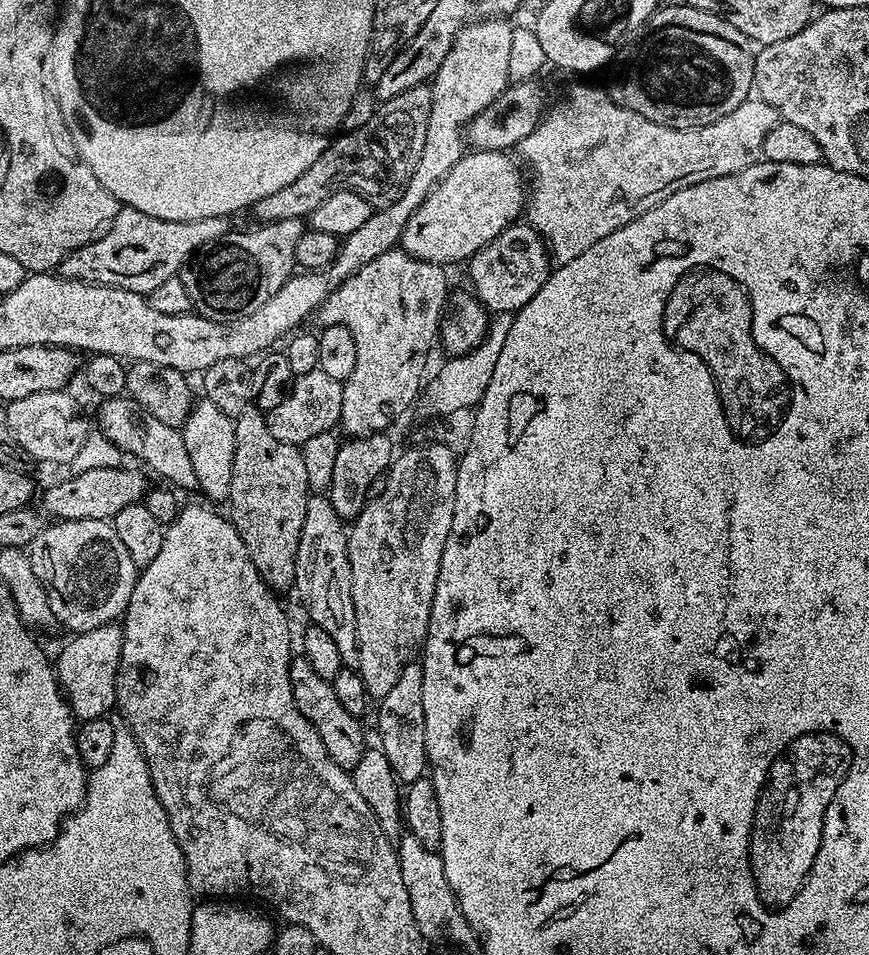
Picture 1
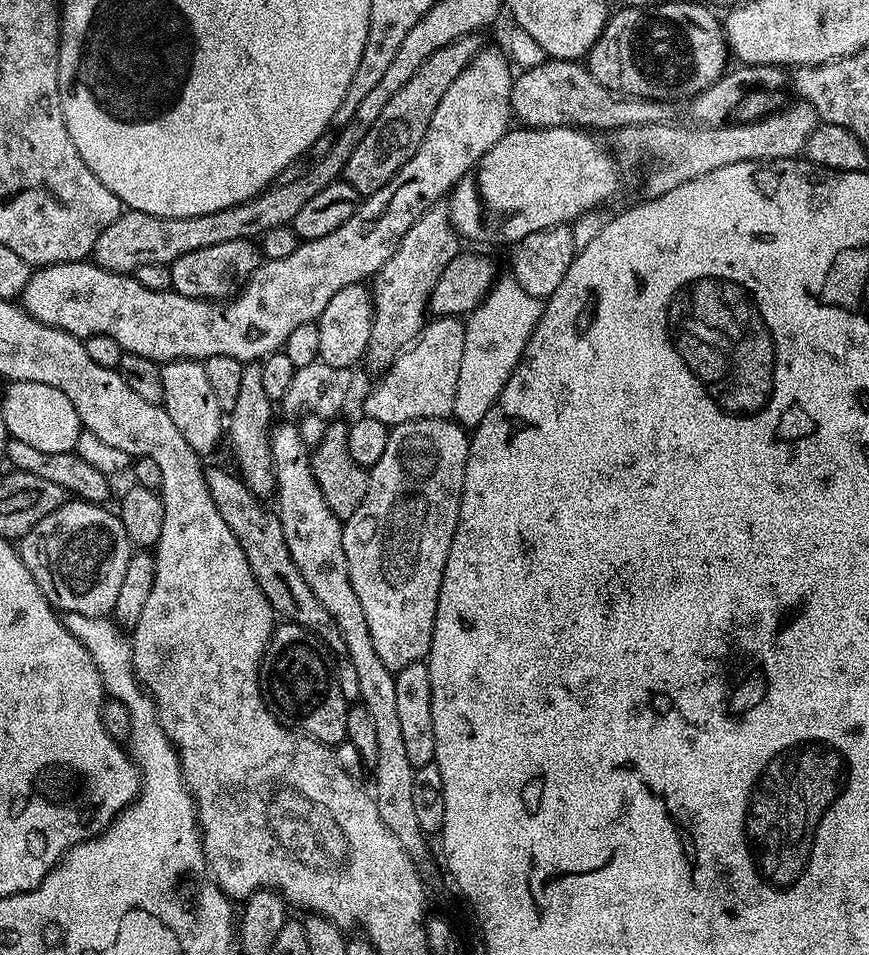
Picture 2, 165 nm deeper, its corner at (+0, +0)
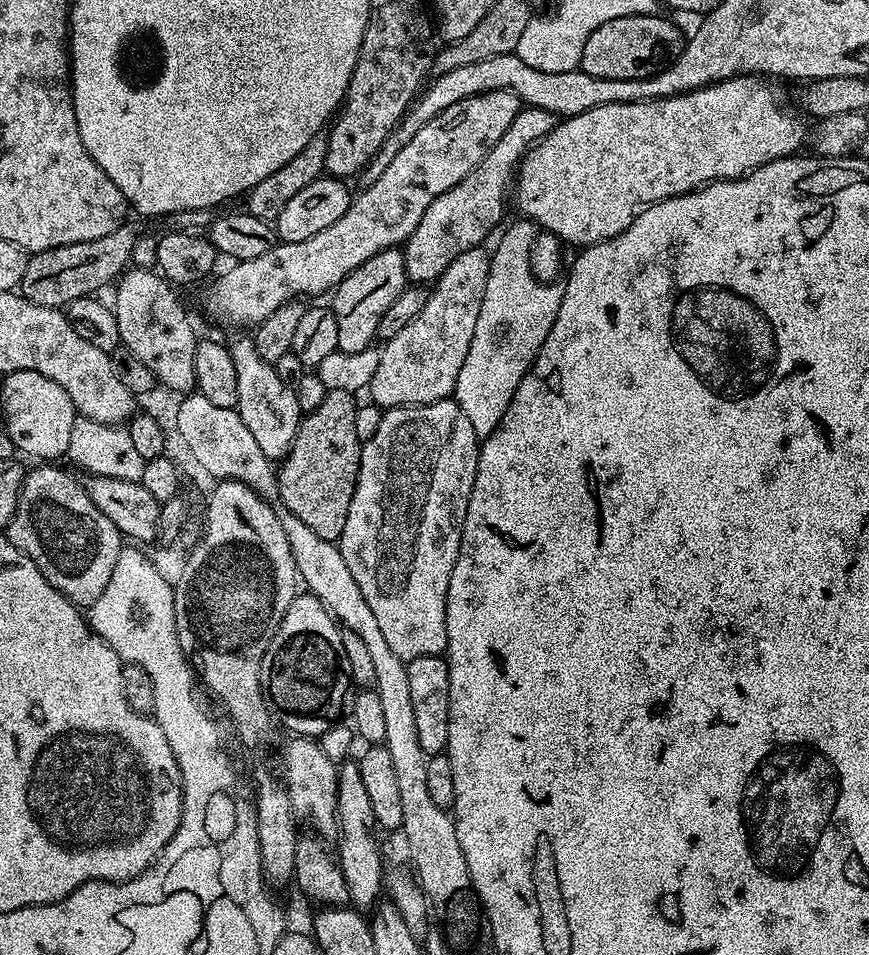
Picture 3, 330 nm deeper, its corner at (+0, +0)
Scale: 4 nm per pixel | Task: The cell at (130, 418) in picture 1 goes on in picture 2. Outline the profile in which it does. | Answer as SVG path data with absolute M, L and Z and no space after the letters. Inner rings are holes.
M205 467L204 477L206 486L210 490L210 498L214 498L214 506L218 506L218 514L222 514L222 519L226 526L238 538L242 550L246 554L246 562L250 562L250 570L262 590L262 594L268 599L273 613L277 617L283 618L287 623L297 624L310 634L314 634L333 653L339 654L345 651L342 640L342 630L338 630L338 622L314 598L314 590L302 578L302 570L294 566L294 558L290 554L290 546L286 546L286 534L282 534L282 522L279 515L271 507L268 508L261 497L255 494L244 485L244 481L239 475L227 472L224 468Z

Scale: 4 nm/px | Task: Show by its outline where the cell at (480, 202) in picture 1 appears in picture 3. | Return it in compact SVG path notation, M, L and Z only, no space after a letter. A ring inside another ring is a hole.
M756 74L734 76L730 80L720 80L717 84L707 84L704 88L695 88L693 92L682 92L674 96L665 96L659 100L635 100L629 104L598 106L594 110L586 110L577 116L561 119L550 130L550 134L546 134L534 147L529 148L524 159L521 160L519 168L516 169L514 200L516 196L516 208L520 211L519 215L533 221L537 229L543 230L545 233L552 233L565 245L587 246L622 234L622 230L629 228L634 222L634 218L638 218L638 214L642 214L642 210L646 210L658 202L681 196L687 192L694 192L697 188L703 188L705 184L713 184L716 180L737 180L738 177L746 176L758 166L768 164L772 160L781 160L784 156L797 155L803 149L800 147L804 144L805 117L799 111L796 113L794 109L786 106L783 94L772 84L775 83Z

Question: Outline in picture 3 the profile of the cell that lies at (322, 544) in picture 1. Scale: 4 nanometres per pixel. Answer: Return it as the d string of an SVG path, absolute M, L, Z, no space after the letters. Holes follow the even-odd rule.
M246 334L231 341L228 349L230 358L234 358L234 370L238 373L238 402L235 409L240 413L242 422L246 422L246 430L250 430L254 442L258 442L262 454L274 462L283 461L298 434L302 419L296 389L287 388L282 378L278 378L275 367L260 357L251 335Z

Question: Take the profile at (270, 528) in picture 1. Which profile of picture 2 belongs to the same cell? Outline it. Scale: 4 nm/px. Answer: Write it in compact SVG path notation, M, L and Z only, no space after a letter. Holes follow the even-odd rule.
M259 362L245 363L238 398L226 416L226 440L232 443L232 452L240 467L238 474L244 485L261 498L271 497L276 490L276 475L270 454L270 433L274 423L272 408L274 402L266 395L262 383L262 366Z

